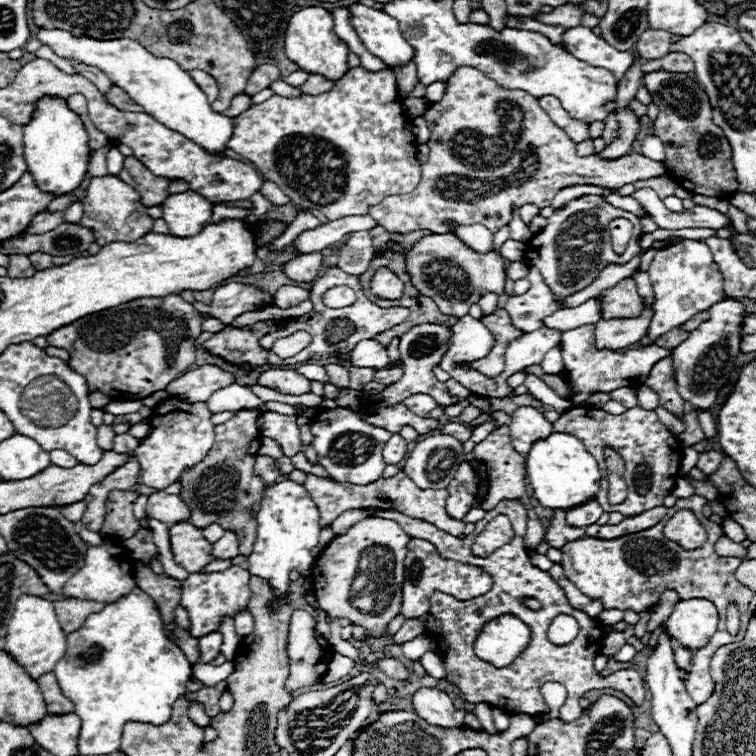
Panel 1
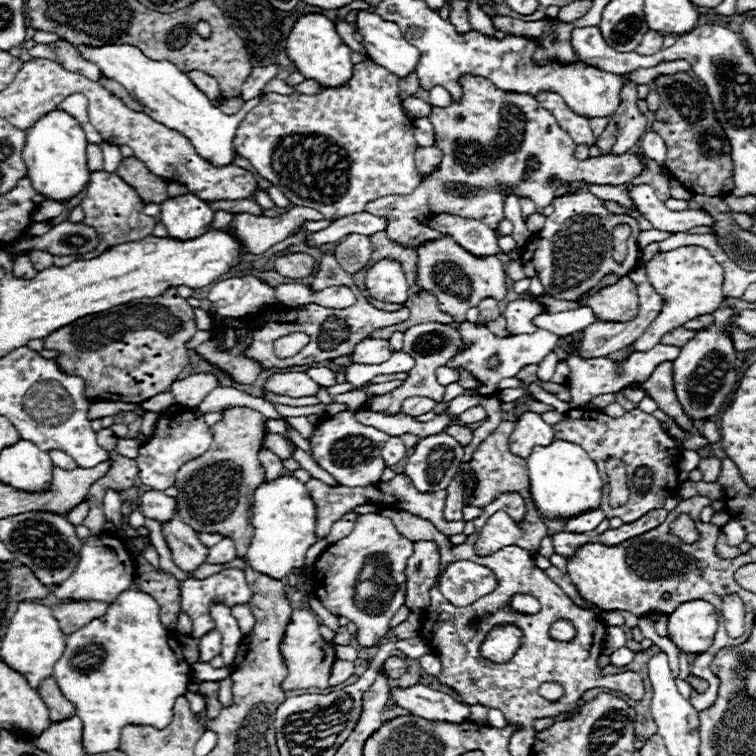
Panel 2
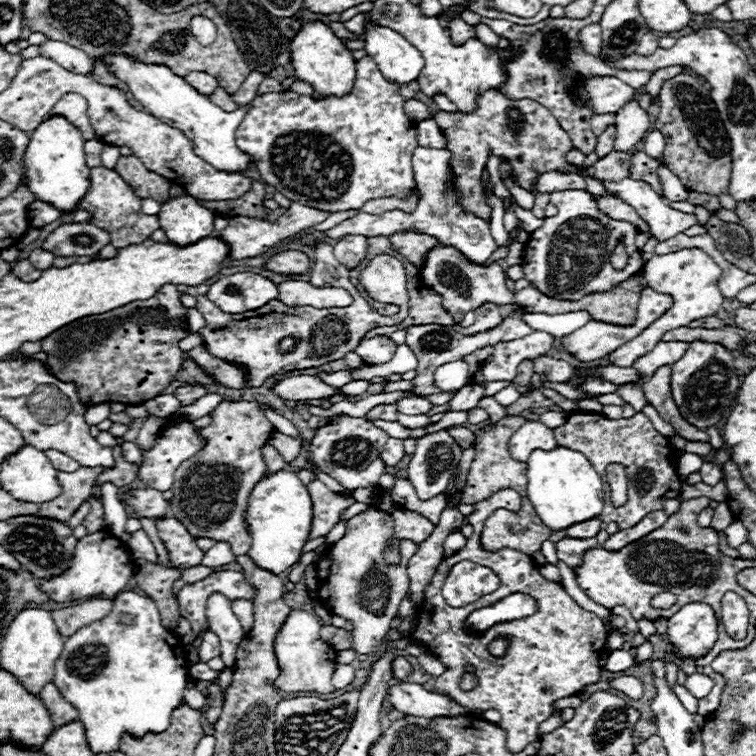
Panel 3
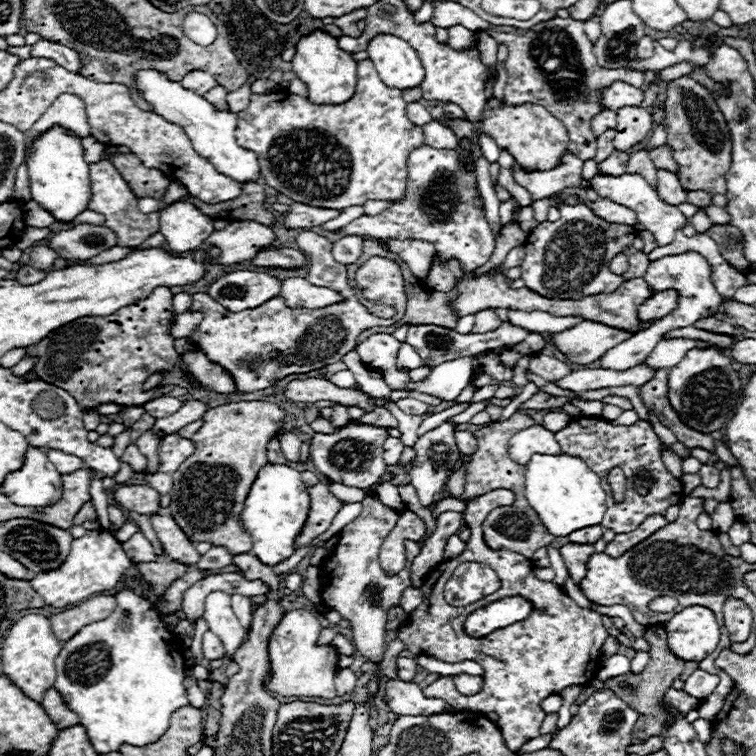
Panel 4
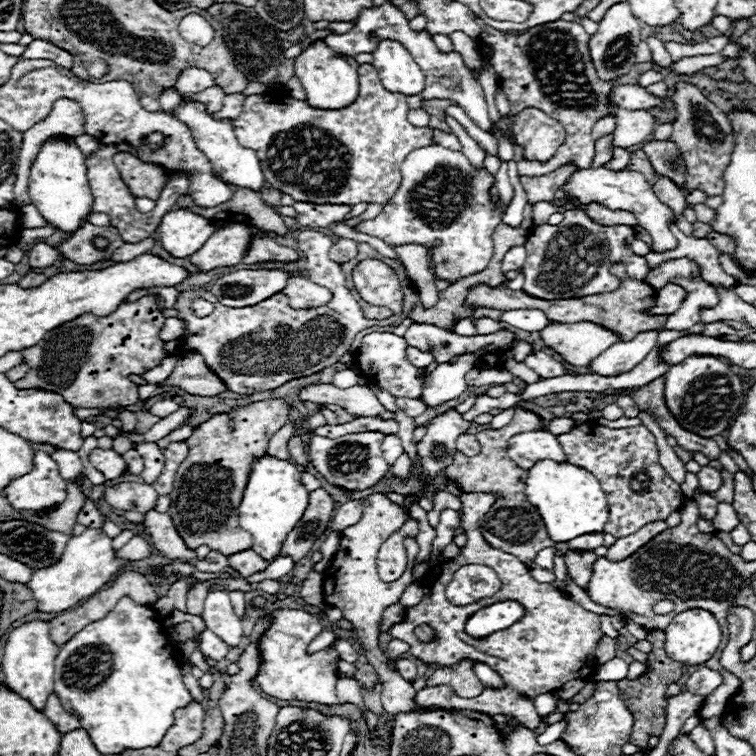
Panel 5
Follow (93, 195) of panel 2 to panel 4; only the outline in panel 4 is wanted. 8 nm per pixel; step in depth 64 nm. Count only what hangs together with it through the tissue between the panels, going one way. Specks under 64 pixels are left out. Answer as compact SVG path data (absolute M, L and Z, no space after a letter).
M102 154L100 162L90 164L90 182L92 182L92 200L88 204L88 210L94 210L94 212L100 212L106 216L104 224L108 224L108 228L112 228L116 232L116 236L120 236L120 246L138 246L148 236L158 232L160 212L142 216L142 212L136 206L138 198L132 194L132 190L128 190L120 172L114 168L112 160L104 158L104 154Z

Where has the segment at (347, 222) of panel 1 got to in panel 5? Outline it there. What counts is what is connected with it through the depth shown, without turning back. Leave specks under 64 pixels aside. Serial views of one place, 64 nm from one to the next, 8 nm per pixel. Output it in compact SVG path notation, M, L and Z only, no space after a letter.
M428 146L410 152L410 156L402 164L402 182L396 190L396 196L388 200L384 210L368 222L360 222L356 232L364 232L384 240L388 246L404 246L404 244L420 244L432 252L430 270L436 280L446 280L454 284L460 278L482 272L492 258L492 232L500 224L502 216L502 200L490 192L494 184L494 176L484 168L474 168L470 160L462 152L452 152L444 146Z

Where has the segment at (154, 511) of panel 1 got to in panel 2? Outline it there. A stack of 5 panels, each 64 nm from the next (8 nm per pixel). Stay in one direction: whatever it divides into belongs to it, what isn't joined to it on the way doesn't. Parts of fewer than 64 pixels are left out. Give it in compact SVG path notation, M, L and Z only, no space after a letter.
M148 490L140 496L138 504L142 506L142 512L144 512L146 518L152 518L152 520L158 520L158 522L166 522L166 520L174 518L176 500L166 496L164 492Z

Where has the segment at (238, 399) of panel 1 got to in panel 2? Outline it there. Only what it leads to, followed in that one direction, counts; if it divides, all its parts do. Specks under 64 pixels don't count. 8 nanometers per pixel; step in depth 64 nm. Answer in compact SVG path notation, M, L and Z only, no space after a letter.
M214 388L196 408L202 414L210 414L210 412L218 412L218 410L228 408L228 406L248 406L248 408L260 410L266 418L274 418L274 420L282 418L270 402L252 398L252 396L248 396L244 392L238 392L234 388Z

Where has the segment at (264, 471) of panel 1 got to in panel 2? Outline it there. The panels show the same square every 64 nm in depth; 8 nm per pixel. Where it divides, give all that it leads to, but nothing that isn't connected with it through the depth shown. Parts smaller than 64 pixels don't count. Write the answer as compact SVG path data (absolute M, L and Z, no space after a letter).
M266 448L260 450L260 462L262 462L264 468L266 468L266 480L274 480L274 478L280 476L282 470L284 470L282 460L280 460L274 452L270 452L270 450L266 450Z

